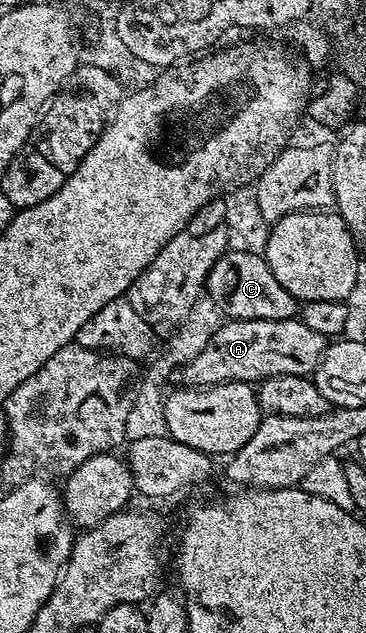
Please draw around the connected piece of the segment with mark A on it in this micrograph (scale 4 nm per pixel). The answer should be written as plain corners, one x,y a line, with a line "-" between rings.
299,318
291,320
234,320
225,319
215,334
206,342
206,350
192,359
191,364
183,365
183,383
188,386
209,384
235,384
237,382
263,382
273,376
311,377
328,349
329,341
322,334
310,330

